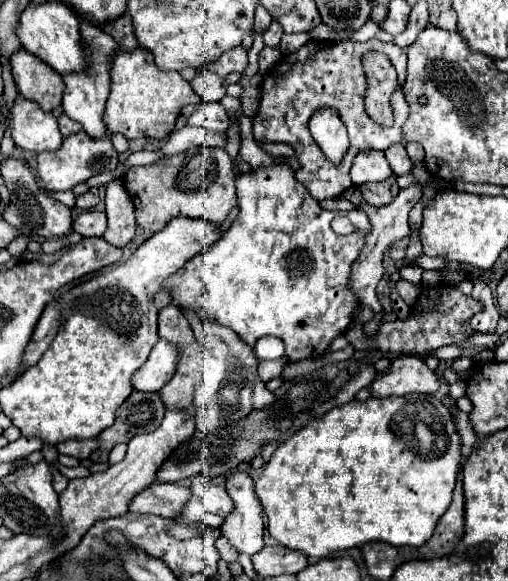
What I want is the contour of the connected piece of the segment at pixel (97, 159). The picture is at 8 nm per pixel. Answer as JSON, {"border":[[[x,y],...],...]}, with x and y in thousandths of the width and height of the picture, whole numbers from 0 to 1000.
{"border":[[[156,224],[152,231],[128,234],[116,258],[77,262],[73,299],[77,299],[77,310],[89,320],[89,327],[120,330],[120,327],[140,327],[156,313],[175,310],[187,299],[187,289],[191,289],[191,299],[203,296],[203,279],[222,279],[222,293],[230,289],[230,279],[234,279],[234,265],[219,248],[219,231],[207,231],[199,238],[179,238],[179,234],[171,234],[171,227]]]}

